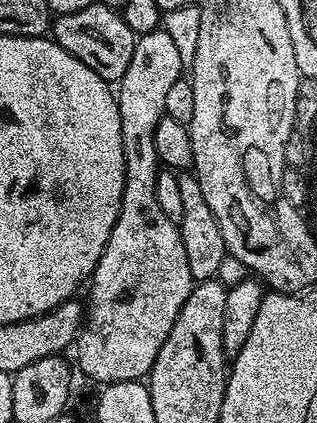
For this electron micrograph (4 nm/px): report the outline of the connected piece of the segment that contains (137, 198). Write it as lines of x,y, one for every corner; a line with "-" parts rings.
163,28
150,32
149,34
141,34
136,39
136,47
134,48
134,56
130,56
130,68
126,68
124,75
118,79
118,101
120,104
120,119
122,120
122,144
124,145
124,196
120,205
120,215
114,224
114,228
110,234
110,240
106,244
106,248
102,252
100,262
96,265
96,271
92,273
90,279
90,287
92,291
88,294
88,306
86,302
86,313
82,318
82,325
79,334
76,335
74,343
74,351
76,350
76,358
80,361
80,370
88,378
93,378
99,384
107,384
109,382
134,382
143,379
145,376
151,375
152,365
158,356
158,352
162,348
162,344
166,344
166,336
170,336
170,328
174,328
176,317
186,300
190,296
194,285
194,279
190,270
190,264
186,260
186,248
180,239
180,232
177,223
166,220
166,212
162,212
162,208
158,205
158,192
156,191
156,181
160,176
162,163
160,161
160,153
156,151
156,129
160,123
160,119
165,117
164,109
166,108
166,96
170,92
175,82
182,76
180,69
185,69
185,62
182,56
178,56
178,48
174,44
174,40
170,40
170,36
166,36

